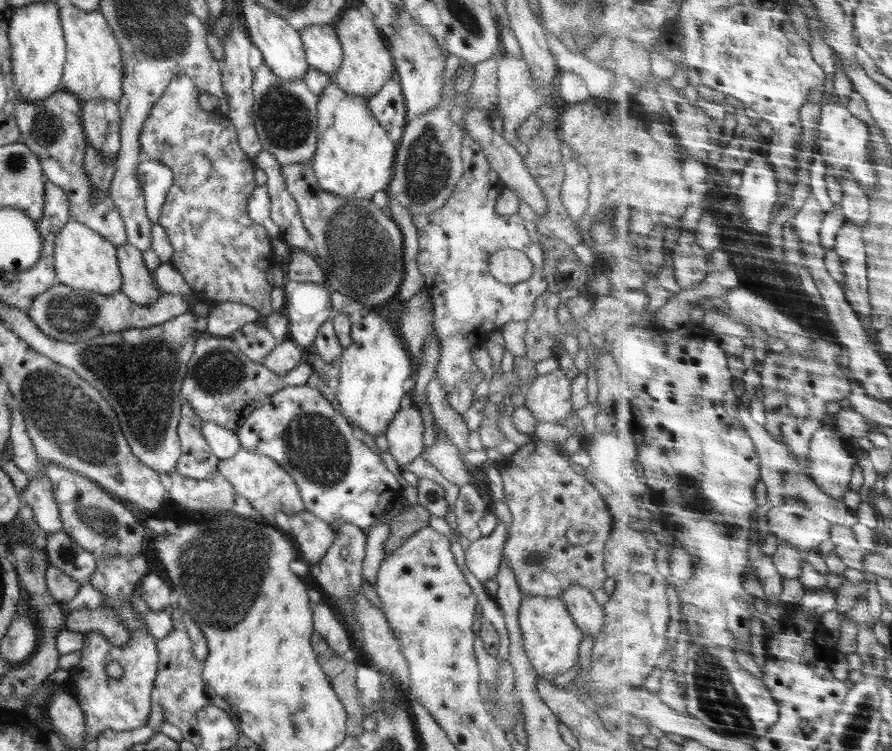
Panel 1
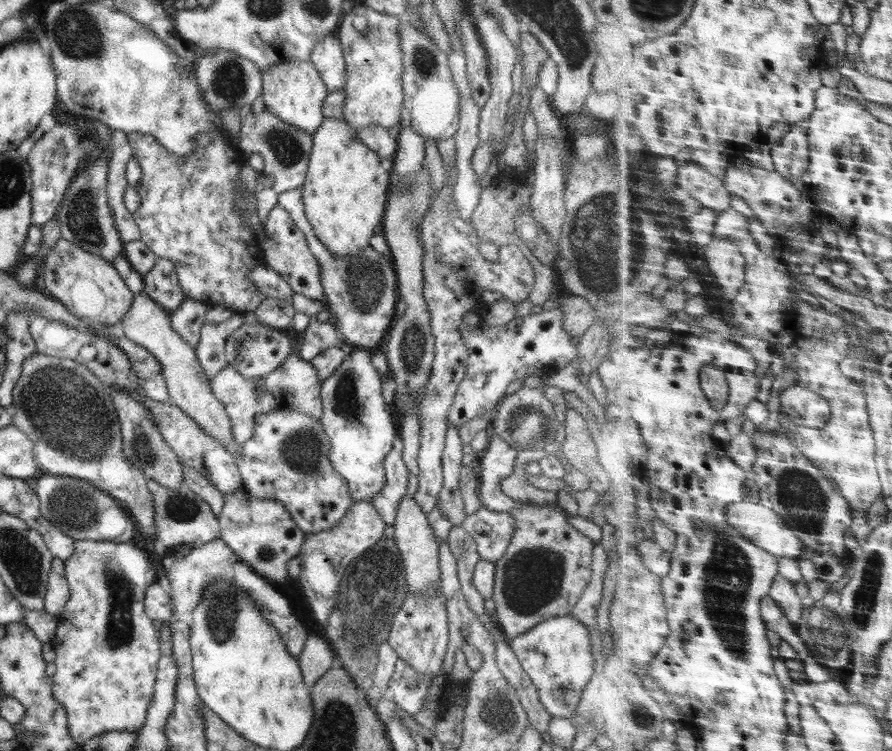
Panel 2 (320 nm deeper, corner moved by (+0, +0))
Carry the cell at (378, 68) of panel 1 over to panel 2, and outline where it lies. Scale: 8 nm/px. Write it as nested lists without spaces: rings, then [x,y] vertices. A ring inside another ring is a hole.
[[[357,4],[341,18],[335,35],[344,53],[346,84],[343,120],[354,128],[372,125],[398,129],[403,107],[403,54],[400,48],[399,17],[376,12],[366,4]]]

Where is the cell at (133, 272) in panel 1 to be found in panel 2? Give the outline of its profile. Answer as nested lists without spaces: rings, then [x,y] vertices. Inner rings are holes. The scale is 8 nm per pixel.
[[[143,290],[134,294],[131,307],[121,320],[124,336],[132,342],[149,350],[161,364],[161,375],[168,384],[171,402],[183,410],[196,424],[212,438],[219,440],[225,449],[235,457],[241,449],[231,431],[231,422],[222,403],[211,392],[209,378],[206,376],[194,347],[190,346],[173,327],[174,319],[167,309],[158,305]]]

